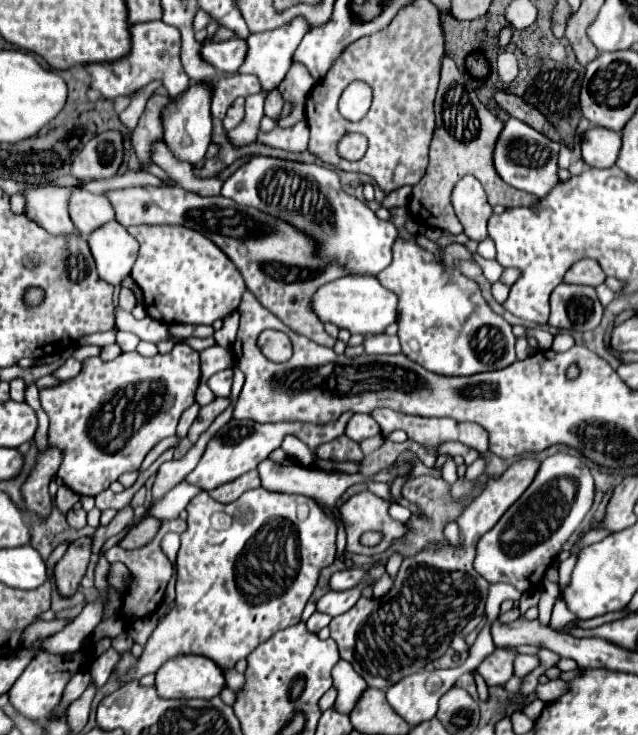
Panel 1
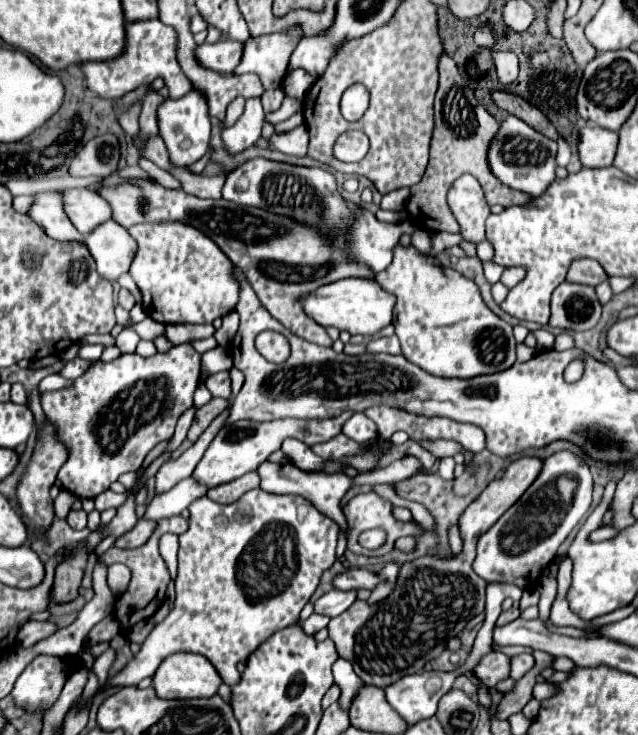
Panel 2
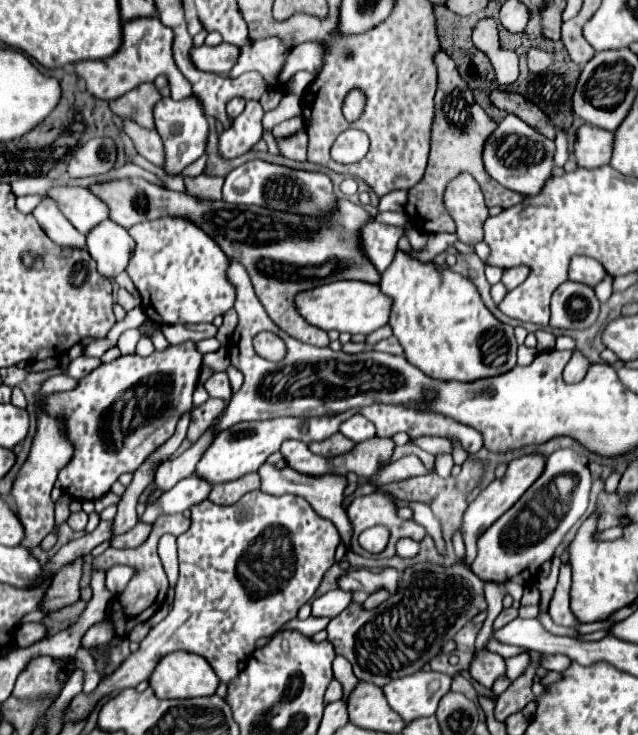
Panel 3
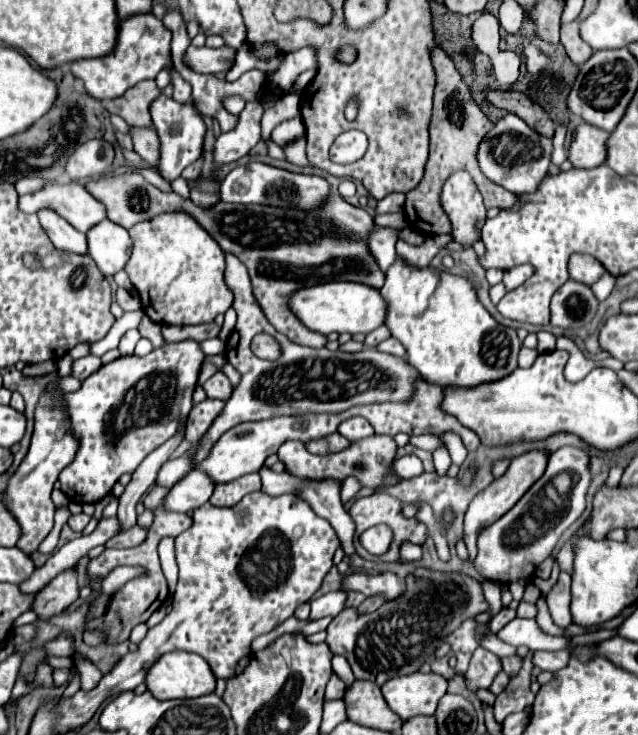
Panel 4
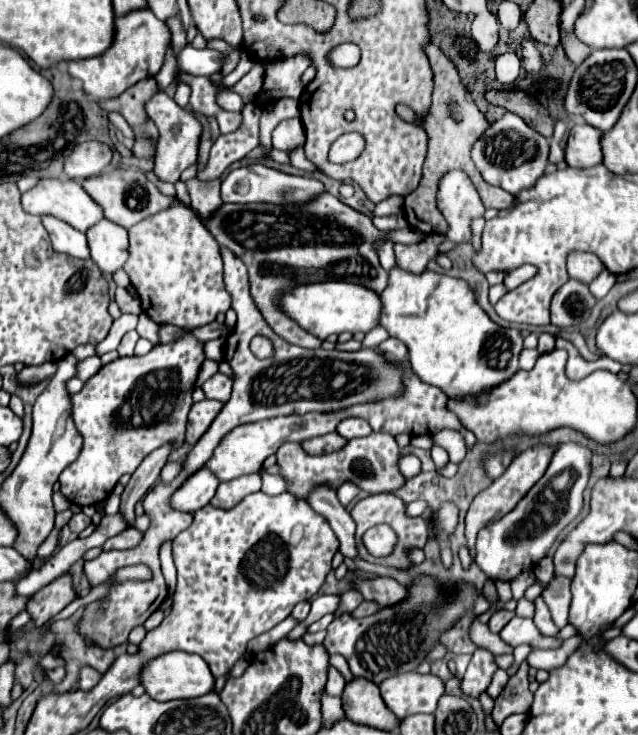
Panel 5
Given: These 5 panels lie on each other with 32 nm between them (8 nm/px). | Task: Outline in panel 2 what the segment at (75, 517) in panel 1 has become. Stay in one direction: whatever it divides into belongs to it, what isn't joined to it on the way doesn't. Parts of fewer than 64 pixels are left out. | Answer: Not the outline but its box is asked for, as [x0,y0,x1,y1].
[66,510,86,530]

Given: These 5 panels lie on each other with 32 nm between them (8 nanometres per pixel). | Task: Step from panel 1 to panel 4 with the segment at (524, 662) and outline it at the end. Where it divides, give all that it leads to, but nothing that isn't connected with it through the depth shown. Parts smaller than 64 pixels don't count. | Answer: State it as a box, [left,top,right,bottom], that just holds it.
[500,656,522,676]

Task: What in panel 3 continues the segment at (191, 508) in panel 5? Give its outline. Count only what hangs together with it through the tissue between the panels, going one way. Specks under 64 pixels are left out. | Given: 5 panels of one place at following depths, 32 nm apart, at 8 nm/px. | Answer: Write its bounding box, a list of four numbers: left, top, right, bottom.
[138,472,212,524]

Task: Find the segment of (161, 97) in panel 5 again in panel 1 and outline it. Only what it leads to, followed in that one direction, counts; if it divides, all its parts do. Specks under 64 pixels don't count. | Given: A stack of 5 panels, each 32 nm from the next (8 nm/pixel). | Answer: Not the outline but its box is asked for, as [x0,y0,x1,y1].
[162,84,212,164]

